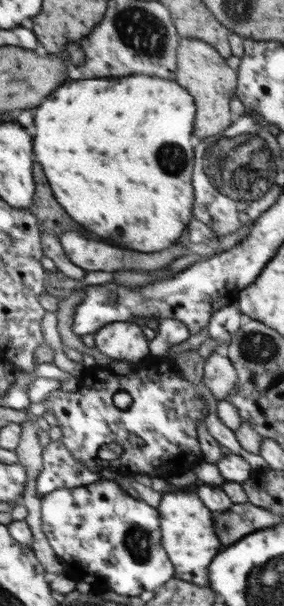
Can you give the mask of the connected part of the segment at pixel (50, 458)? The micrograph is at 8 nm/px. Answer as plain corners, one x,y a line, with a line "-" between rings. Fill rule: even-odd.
62,439
51,440
43,448
44,468
40,472
36,487
43,497
58,489
73,489
102,481
96,471
78,462

